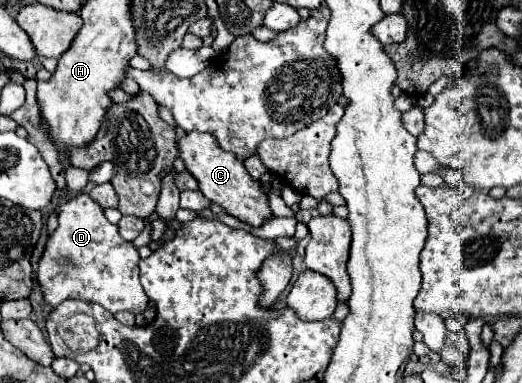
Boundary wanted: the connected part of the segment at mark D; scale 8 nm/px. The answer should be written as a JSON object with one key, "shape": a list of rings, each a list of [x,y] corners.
{"shape":[[[79,194],[61,204],[59,226],[47,240],[37,278],[49,306],[77,298],[97,302],[111,314],[121,310],[141,314],[147,308],[149,298],[141,288],[137,264],[139,254],[133,242],[119,236],[117,226],[107,222],[103,208],[89,194]]]}

